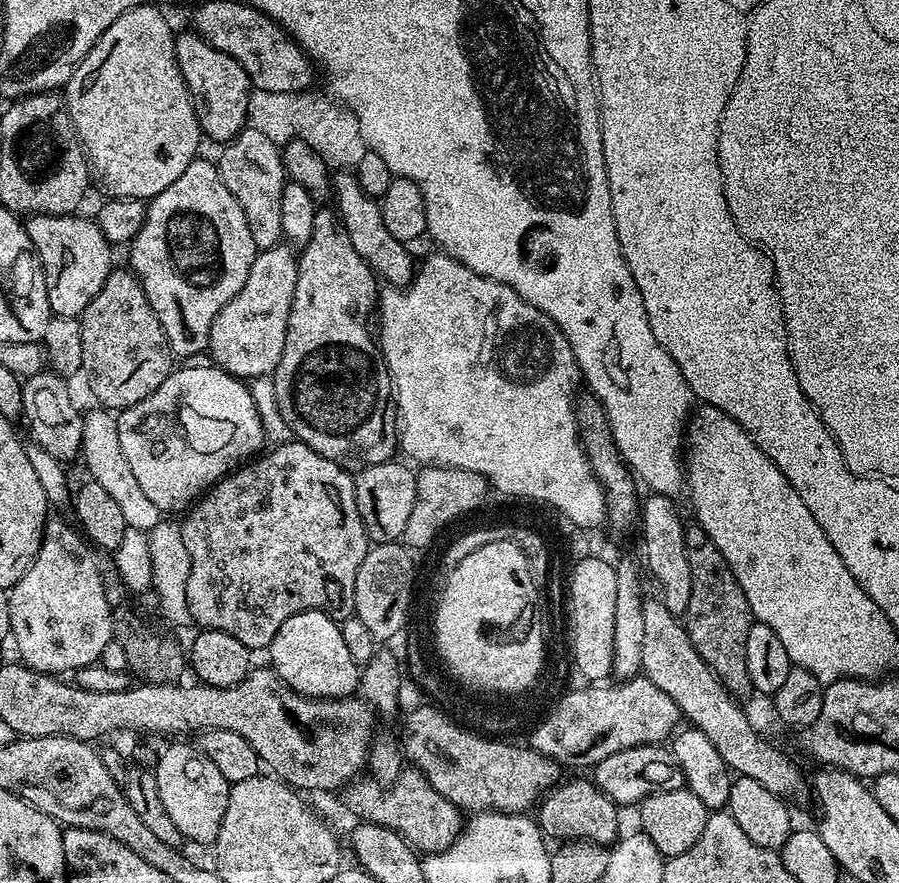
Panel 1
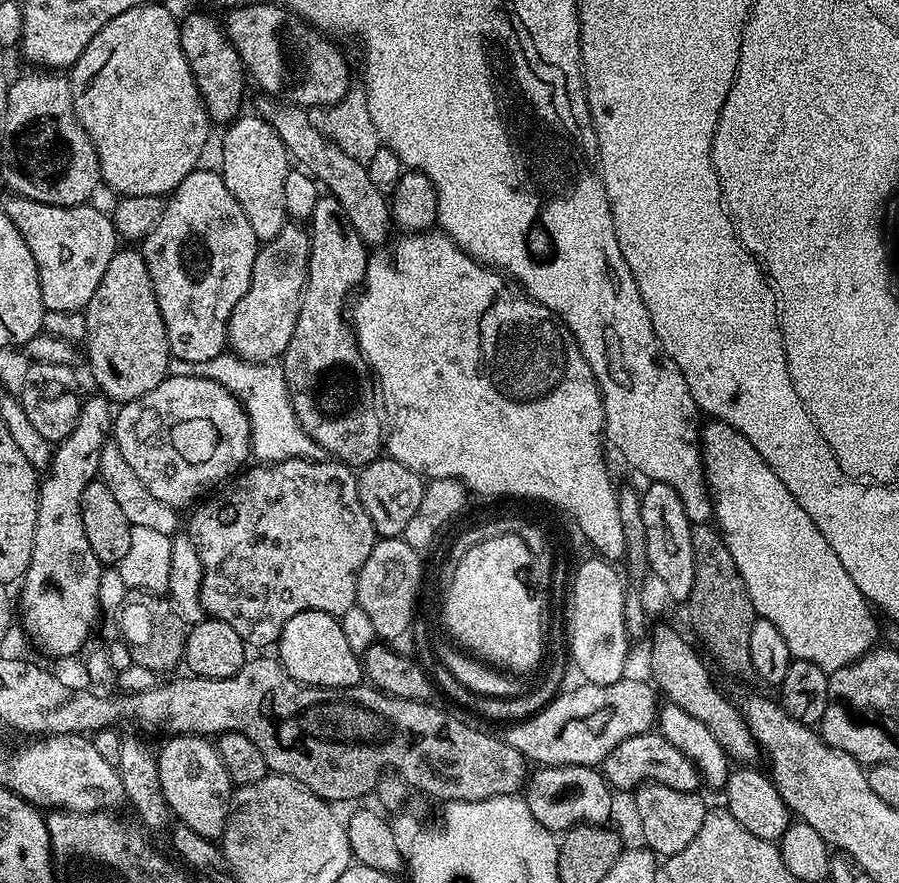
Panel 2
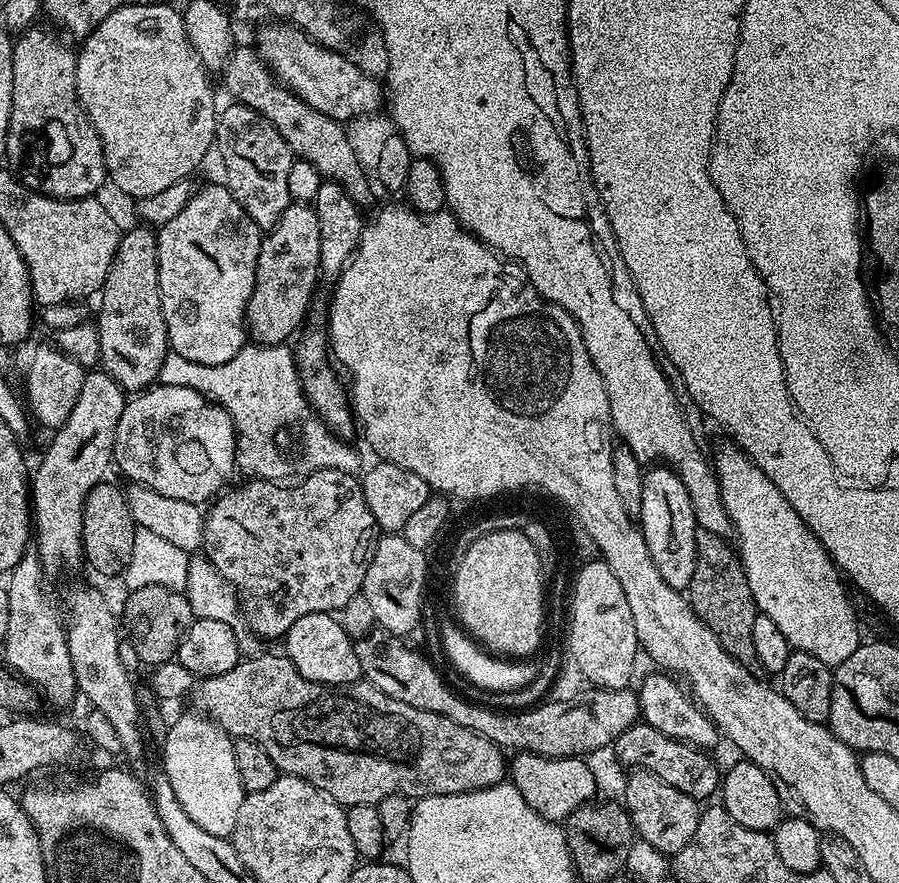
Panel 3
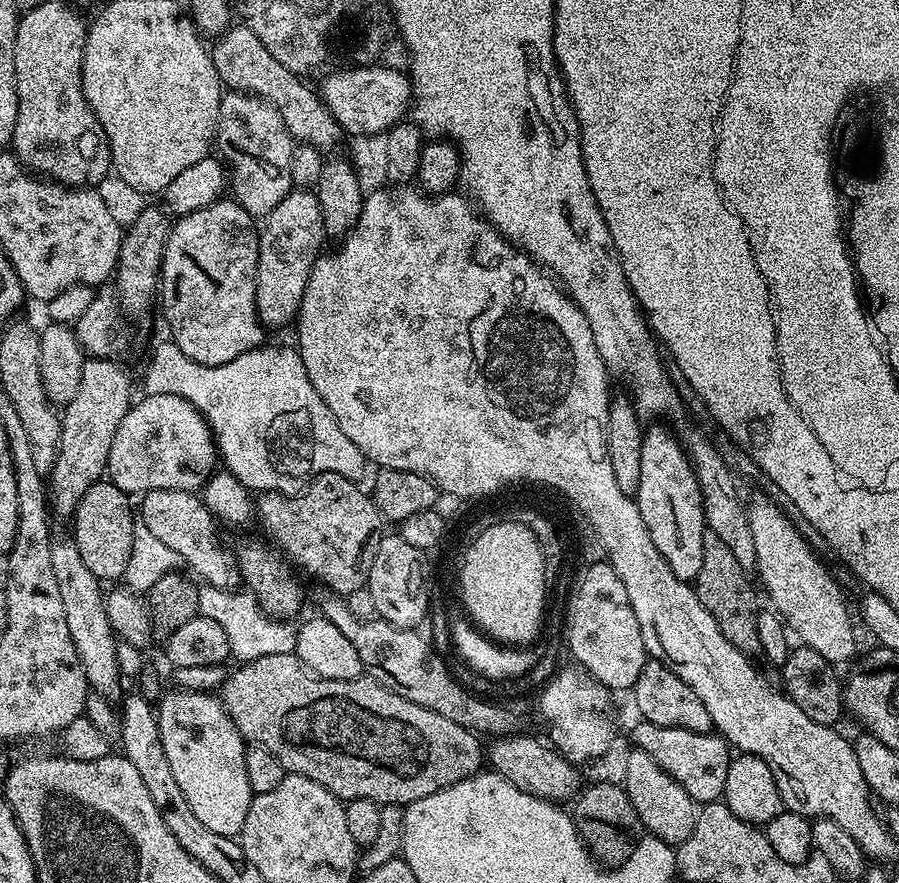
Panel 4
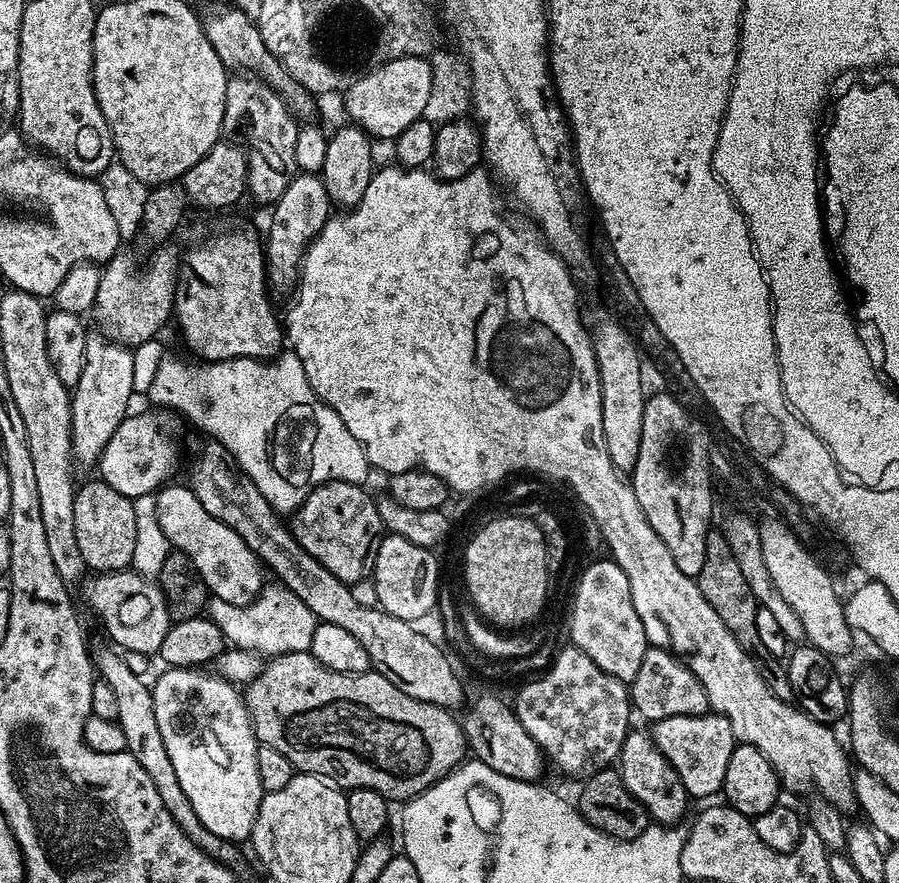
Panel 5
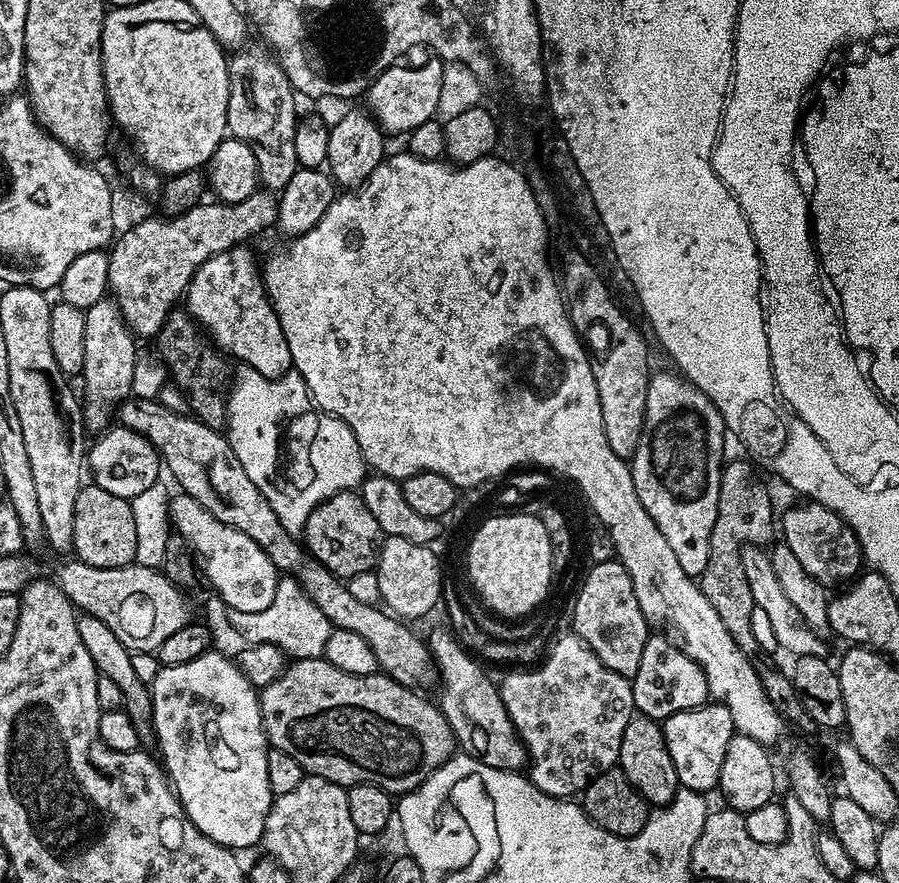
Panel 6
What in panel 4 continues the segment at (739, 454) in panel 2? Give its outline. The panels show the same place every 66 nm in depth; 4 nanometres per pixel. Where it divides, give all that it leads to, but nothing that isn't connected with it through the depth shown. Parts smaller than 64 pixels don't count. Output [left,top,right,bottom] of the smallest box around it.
[747,500,856,662]

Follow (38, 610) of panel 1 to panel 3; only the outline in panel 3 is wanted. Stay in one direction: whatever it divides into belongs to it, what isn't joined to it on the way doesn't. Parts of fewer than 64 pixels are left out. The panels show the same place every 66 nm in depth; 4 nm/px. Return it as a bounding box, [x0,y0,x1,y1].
[30,370,126,570]

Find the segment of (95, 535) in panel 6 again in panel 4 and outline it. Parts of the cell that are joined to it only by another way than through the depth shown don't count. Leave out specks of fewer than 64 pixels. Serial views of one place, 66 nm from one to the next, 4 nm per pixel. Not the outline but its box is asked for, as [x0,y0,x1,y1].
[71,478,137,582]

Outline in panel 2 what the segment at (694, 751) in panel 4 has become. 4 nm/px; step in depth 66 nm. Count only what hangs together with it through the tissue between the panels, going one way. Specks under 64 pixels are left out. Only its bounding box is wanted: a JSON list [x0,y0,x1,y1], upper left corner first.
[602,730,702,793]

